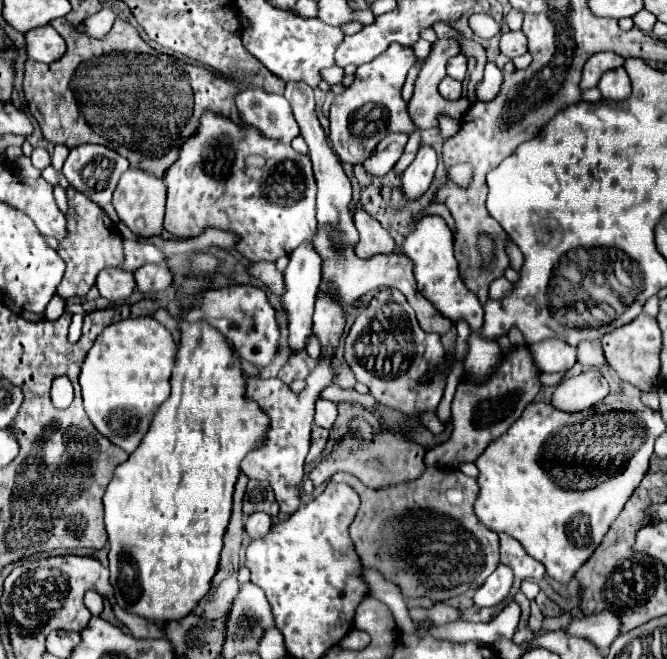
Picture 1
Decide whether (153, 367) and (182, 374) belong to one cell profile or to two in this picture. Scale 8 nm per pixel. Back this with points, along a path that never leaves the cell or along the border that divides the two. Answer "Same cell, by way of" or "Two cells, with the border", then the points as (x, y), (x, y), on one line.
Two cells, with the border (138, 446), (140, 446), (144, 436), (148, 433), (158, 408), (170, 397), (171, 384), (169, 381), (177, 358), (177, 339)

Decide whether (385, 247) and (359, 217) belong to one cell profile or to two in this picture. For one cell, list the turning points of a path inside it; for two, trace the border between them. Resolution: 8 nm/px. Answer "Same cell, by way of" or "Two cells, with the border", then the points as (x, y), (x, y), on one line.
Same cell, by way of (372, 232)

